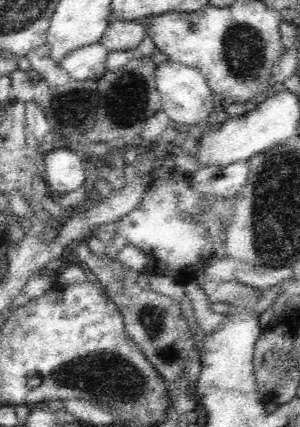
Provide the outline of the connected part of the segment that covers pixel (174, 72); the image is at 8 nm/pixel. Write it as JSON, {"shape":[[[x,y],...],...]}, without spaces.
{"shape":[[[166,60],[156,66],[155,76],[162,101],[161,109],[164,110],[174,126],[186,129],[196,126],[208,118],[214,106],[212,90],[198,68]]]}

